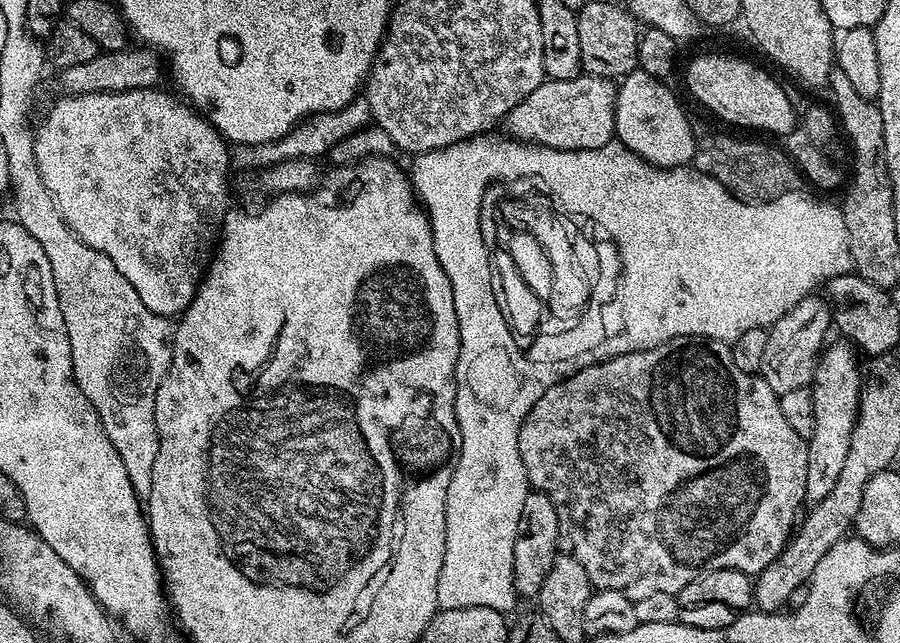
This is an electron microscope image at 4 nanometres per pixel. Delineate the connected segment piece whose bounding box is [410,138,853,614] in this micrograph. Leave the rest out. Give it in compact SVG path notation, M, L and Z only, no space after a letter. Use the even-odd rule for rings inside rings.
M473 138L467 141L461 141L458 144L452 144L449 148L439 148L433 152L422 152L415 157L416 160L410 167L410 179L413 189L418 190L418 200L422 205L427 218L428 224L432 227L432 237L434 238L434 250L438 254L438 262L442 270L446 270L446 278L450 278L452 289L454 290L454 310L458 314L458 330L460 331L460 349L458 350L458 362L456 363L456 417L458 426L462 434L460 443L460 457L456 459L456 469L450 478L450 490L446 494L446 554L442 562L442 574L438 578L438 605L440 606L459 606L469 608L470 606L486 606L499 612L508 614L518 601L516 583L514 582L514 538L518 534L518 518L522 518L522 502L526 502L530 485L526 466L522 466L522 454L518 454L518 434L526 414L554 386L559 380L565 380L567 376L572 376L578 370L582 370L591 364L600 364L604 360L609 360L611 356L621 356L627 352L641 352L647 348L657 348L660 344L665 344L667 340L673 340L676 336L705 336L707 340L722 340L731 342L737 340L746 330L755 328L767 329L782 314L786 314L805 296L813 295L814 290L823 282L832 280L836 276L847 276L853 271L852 255L848 245L848 231L844 221L843 211L832 204L827 204L824 200L815 200L812 196L807 196L804 190L787 192L782 194L776 200L771 200L769 204L747 204L744 200L739 200L737 196L730 195L714 178L710 178L704 172L699 172L694 166L685 166L678 168L656 167L651 162L644 160L638 154L631 152L626 145L619 142L613 142L602 146L598 150L554 150L541 144L525 144L523 140L513 140L503 138L504 140L484 140L488 138ZM508 256L508 304L504 304L504 280L500 277L499 260L504 260Z

